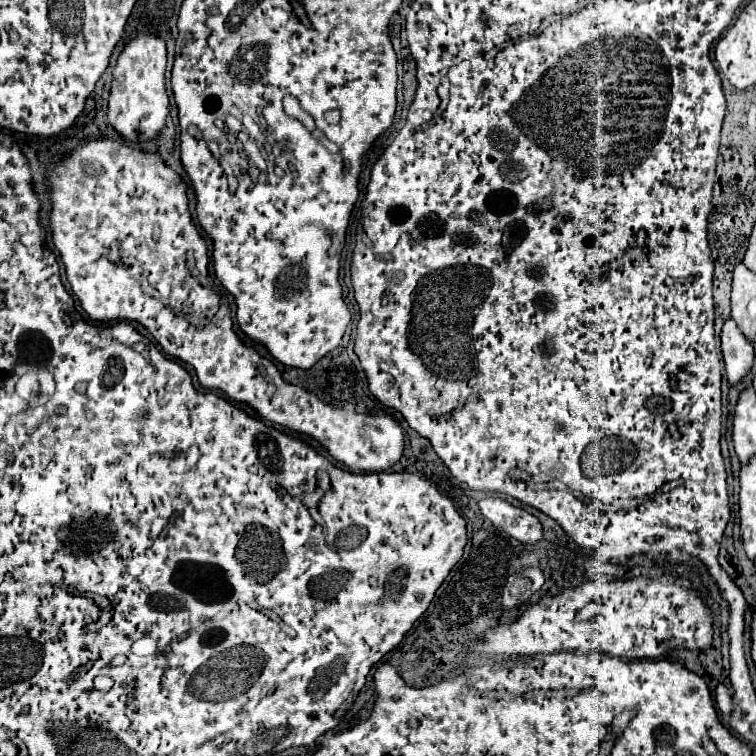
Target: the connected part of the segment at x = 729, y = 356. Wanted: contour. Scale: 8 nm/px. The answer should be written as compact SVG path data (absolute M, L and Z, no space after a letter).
M726 320L722 328L722 356L726 364L726 376L730 386L740 384L752 370L754 348L736 328L734 320Z

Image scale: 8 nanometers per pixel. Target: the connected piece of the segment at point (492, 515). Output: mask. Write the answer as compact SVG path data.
M486 496L480 500L480 512L502 532L510 534L512 538L526 542L526 544L536 544L542 538L542 524L540 520L526 512L524 508L512 506L502 498L496 496Z

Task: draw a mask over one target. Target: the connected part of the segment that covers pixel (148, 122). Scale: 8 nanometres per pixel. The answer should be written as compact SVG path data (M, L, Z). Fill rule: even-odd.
M154 34L132 38L116 60L112 90L108 98L108 120L126 140L148 140L156 136L168 116L170 98L166 94L166 42Z

